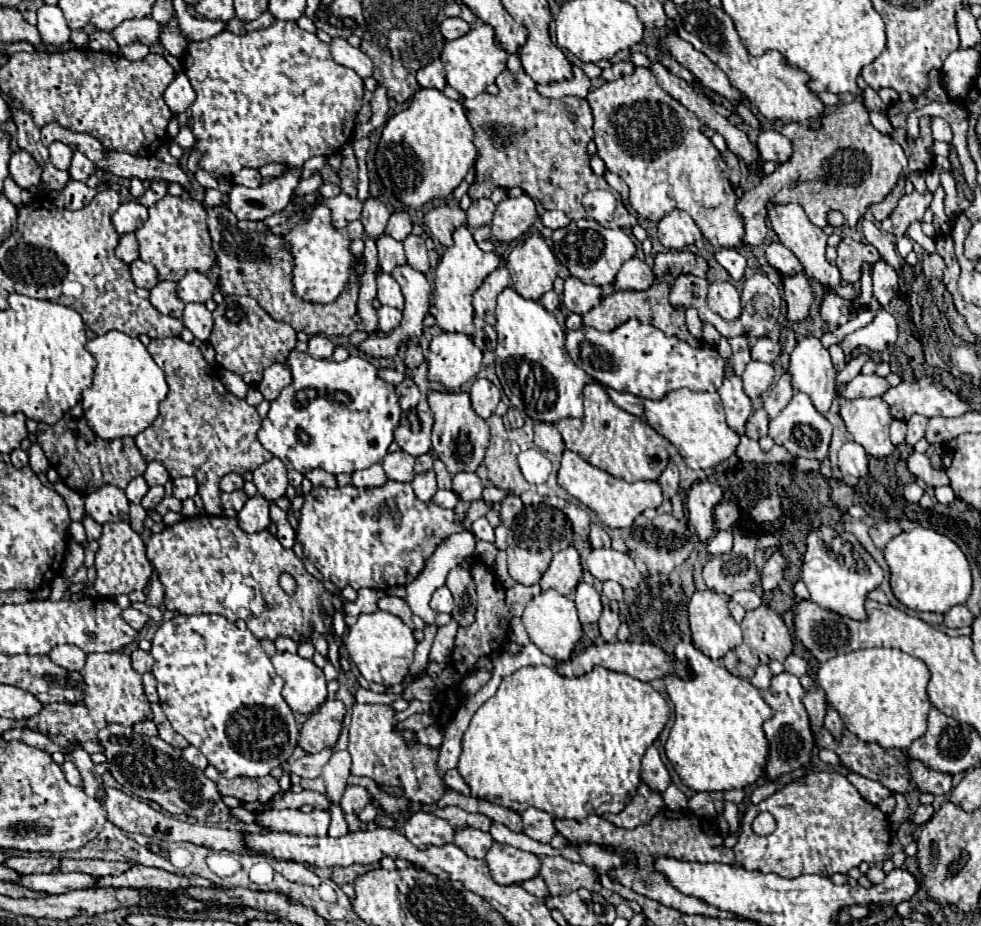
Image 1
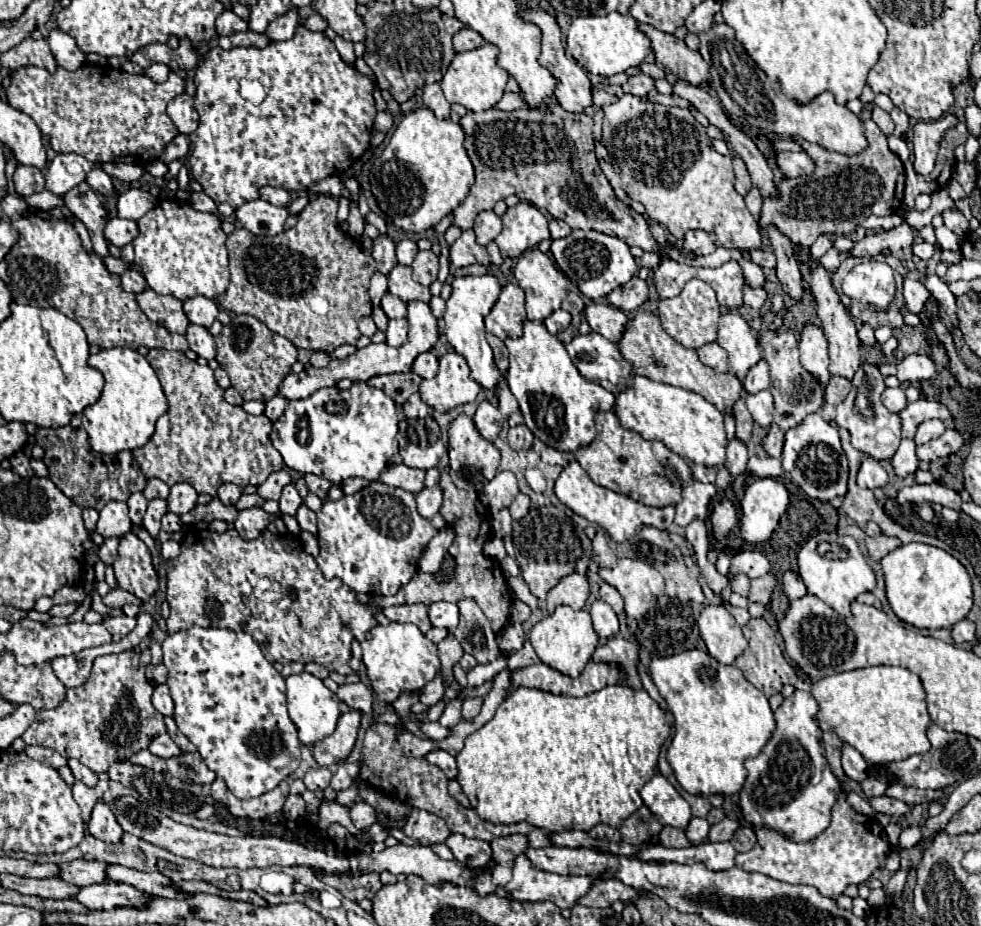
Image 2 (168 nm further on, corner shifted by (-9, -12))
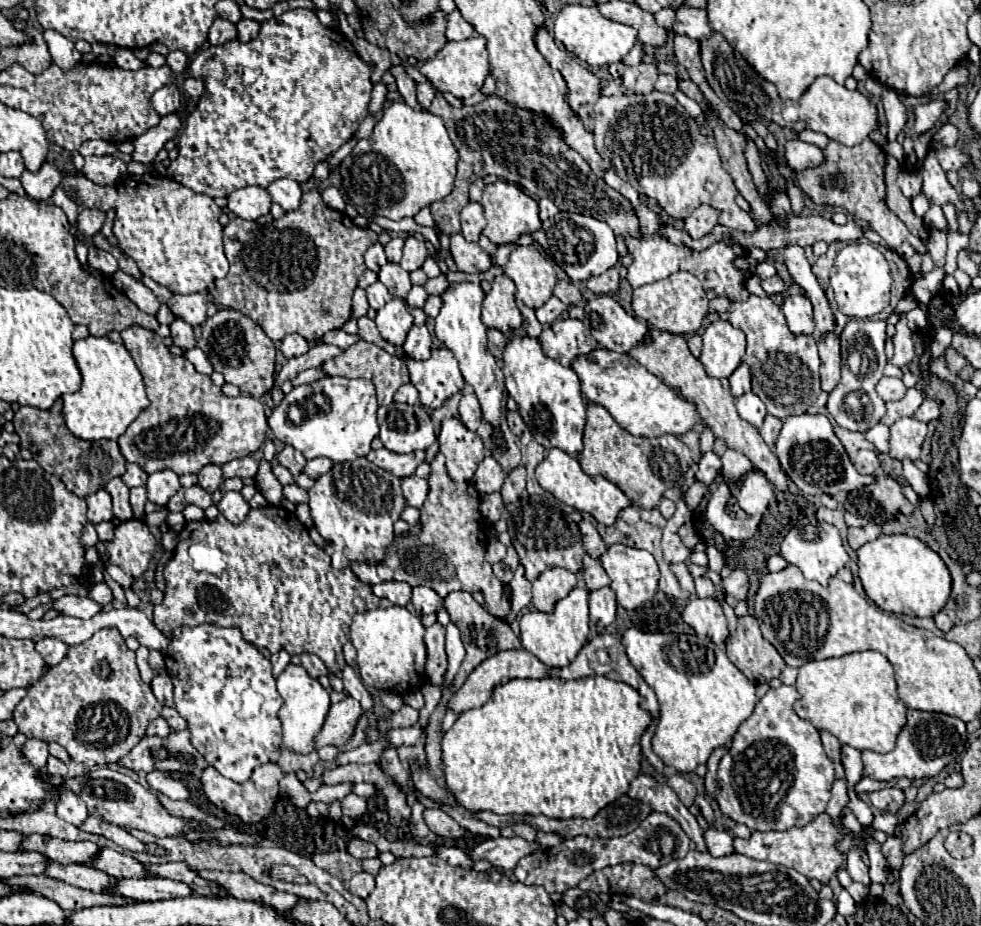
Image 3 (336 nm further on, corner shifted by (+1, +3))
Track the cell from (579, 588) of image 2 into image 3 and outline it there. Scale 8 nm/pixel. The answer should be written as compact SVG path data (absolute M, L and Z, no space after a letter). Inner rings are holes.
M549 568L533 582L533 600L531 604L539 612L553 612L557 600L565 598L577 584L577 576L563 568Z

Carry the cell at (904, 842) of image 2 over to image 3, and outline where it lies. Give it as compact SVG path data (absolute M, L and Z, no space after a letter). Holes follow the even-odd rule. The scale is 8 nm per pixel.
M883 812L883 814L877 814L877 816L873 818L871 828L873 828L873 830L883 830L883 832L889 836L891 832L895 832L897 824L899 824L897 816L893 816L893 814L889 814L889 812Z

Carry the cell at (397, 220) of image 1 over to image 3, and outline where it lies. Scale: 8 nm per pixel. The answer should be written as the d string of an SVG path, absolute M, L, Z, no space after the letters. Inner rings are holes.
M391 238L391 242L385 246L387 260L397 264L401 260L401 250L403 250L403 238Z

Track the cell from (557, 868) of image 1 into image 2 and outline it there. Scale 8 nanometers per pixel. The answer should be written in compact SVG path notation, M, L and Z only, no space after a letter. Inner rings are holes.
M605 879L605 883L593 883L593 887L577 903L587 907L611 907L615 901L631 903L639 895L637 889L623 885L619 879Z

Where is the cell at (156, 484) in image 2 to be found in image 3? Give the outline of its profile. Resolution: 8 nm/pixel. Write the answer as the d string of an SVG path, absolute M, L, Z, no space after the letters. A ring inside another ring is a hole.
M127 464L127 472L121 476L121 480L131 488L131 486L145 486L147 474L137 466L137 464Z

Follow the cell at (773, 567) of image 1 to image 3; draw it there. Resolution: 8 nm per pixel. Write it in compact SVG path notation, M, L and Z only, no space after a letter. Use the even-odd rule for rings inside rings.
M733 570L725 580L723 580L723 588L727 596L733 596L735 600L745 600L747 596L747 586L749 586L749 578L745 570Z

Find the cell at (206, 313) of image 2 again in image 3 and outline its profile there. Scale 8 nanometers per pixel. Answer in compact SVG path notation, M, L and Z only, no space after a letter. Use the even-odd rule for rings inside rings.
M173 294L167 306L177 318L187 320L187 324L193 328L201 326L207 318L207 298L203 294Z

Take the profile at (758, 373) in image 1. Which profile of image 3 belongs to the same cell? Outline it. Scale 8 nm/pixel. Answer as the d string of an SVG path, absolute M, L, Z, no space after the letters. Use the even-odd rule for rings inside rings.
M749 392L749 394L743 394L741 398L737 398L735 404L737 404L737 412L743 420L747 420L755 428L761 428L765 416L767 416L767 410L765 410L765 404L759 400L759 396Z

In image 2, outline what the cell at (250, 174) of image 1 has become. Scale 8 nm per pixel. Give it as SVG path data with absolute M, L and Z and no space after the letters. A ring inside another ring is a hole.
M261 187L259 197L263 201L269 201L271 205L289 205L291 203L291 195L285 189L277 189L277 187Z

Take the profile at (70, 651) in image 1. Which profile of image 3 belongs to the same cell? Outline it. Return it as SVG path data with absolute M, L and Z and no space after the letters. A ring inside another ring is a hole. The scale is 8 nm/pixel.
M43 638L35 644L35 650L43 656L43 660L49 664L49 666L55 666L59 664L59 660L63 660L63 656L67 654L69 646L65 642L59 642L59 640L53 640L53 638Z

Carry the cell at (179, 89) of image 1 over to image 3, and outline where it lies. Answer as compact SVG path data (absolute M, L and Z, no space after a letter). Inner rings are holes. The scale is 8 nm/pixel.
M167 84L161 90L157 90L151 98L151 106L159 116L173 114L181 108L181 90L175 84Z

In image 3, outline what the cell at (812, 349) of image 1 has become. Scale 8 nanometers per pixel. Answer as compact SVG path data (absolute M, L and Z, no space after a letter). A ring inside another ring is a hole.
M803 294L787 296L781 304L781 310L787 318L789 330L795 334L811 334L813 332L813 306Z

